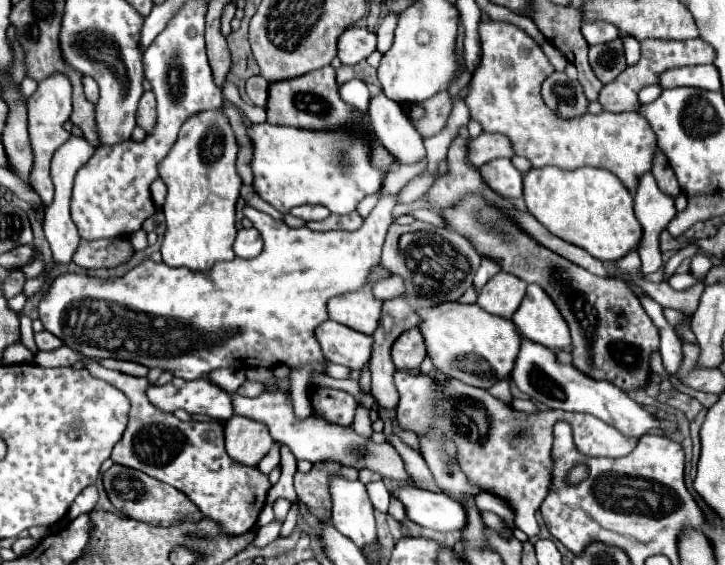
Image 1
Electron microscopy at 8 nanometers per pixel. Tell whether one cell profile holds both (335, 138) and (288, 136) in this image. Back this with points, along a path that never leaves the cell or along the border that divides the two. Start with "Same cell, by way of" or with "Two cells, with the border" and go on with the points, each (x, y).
Same cell, by way of (312, 140)

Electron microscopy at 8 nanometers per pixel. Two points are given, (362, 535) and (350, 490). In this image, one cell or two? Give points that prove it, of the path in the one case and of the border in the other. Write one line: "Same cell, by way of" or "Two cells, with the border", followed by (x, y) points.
Same cell, by way of (355, 514)

